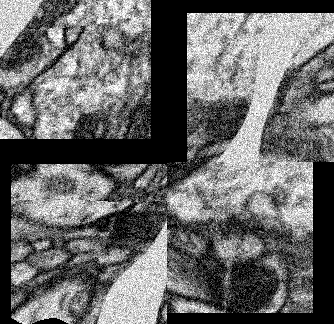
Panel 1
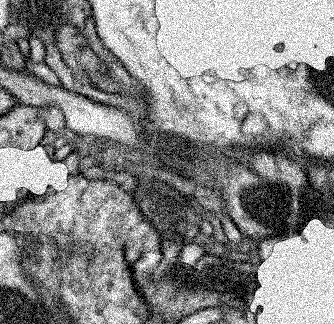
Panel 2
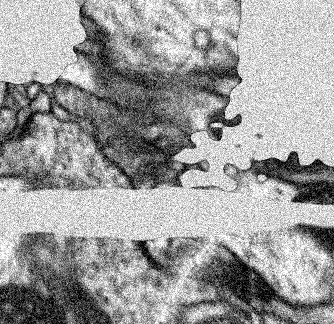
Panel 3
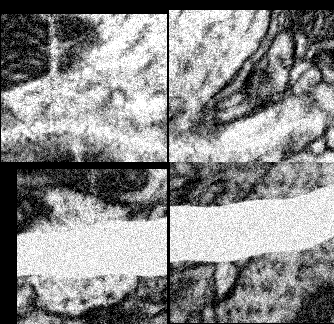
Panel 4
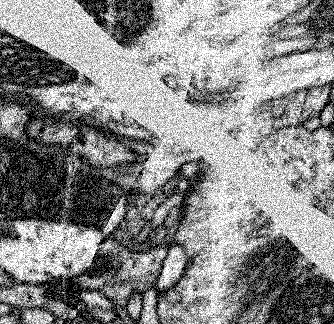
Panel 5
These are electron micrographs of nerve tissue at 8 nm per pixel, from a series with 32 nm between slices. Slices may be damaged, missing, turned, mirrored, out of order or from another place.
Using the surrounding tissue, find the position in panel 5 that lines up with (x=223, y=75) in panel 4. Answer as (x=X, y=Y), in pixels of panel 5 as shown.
(x=297, y=3)

